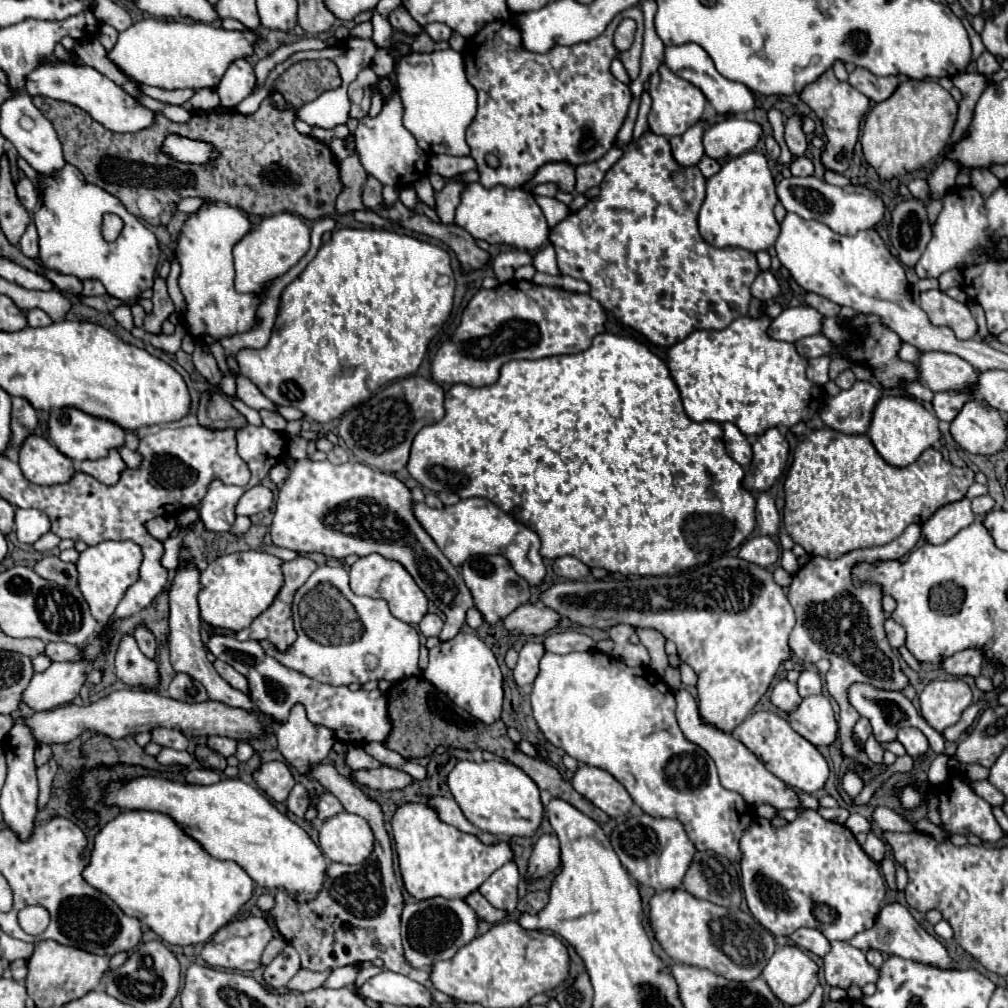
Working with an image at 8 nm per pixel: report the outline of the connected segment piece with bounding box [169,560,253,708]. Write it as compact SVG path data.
M183 560L183 564L177 568L175 578L169 586L169 606L171 606L171 616L169 616L169 648L171 648L171 664L175 672L185 672L193 680L201 682L207 688L207 694L211 700L229 704L229 706L239 706L239 708L253 708L253 702L247 694L231 688L213 668L213 664L207 660L207 652L203 646L203 640L199 636L199 606L197 606L197 594L201 590L201 580L199 580L199 568L191 560Z

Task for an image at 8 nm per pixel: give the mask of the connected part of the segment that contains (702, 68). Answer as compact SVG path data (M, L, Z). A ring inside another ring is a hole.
M683 44L683 46L669 46L665 48L665 66L677 74L679 78L695 84L705 98L709 100L709 104L715 108L715 112L733 112L733 114L745 114L749 110L753 110L755 100L749 88L745 88L745 84L739 82L731 82L727 78L723 78L717 70L713 60L709 58L709 54L697 46L697 44Z

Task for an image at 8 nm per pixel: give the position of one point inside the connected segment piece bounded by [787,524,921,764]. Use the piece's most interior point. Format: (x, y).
(835, 620)

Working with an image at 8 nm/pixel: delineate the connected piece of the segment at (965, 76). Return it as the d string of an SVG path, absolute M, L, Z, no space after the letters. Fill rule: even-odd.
M959 72L953 76L953 84L963 92L963 100L959 102L959 118L951 136L951 142L955 142L957 138L961 138L969 126L973 108L981 96L981 92L987 86L987 78L983 74L977 72Z

